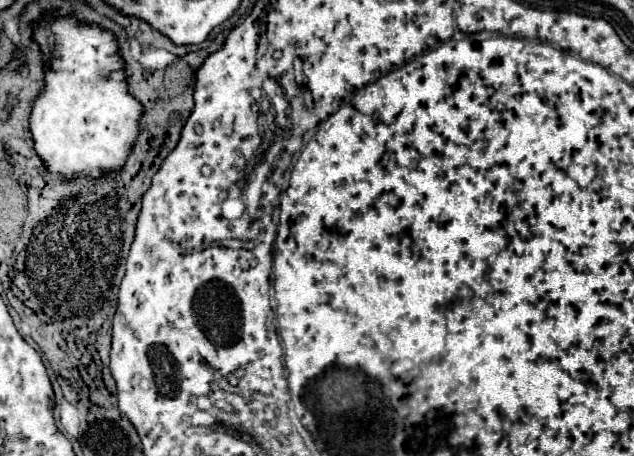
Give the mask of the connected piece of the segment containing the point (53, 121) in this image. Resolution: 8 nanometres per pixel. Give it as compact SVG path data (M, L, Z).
M72 18L42 22L36 28L34 38L40 44L46 62L46 88L34 100L30 116L30 130L38 156L50 172L60 172L64 176L90 174L92 178L98 178L104 170L118 170L126 162L132 142L136 140L138 118L144 110L142 104L128 94L124 66L116 54L118 42L98 26L80 26Z

